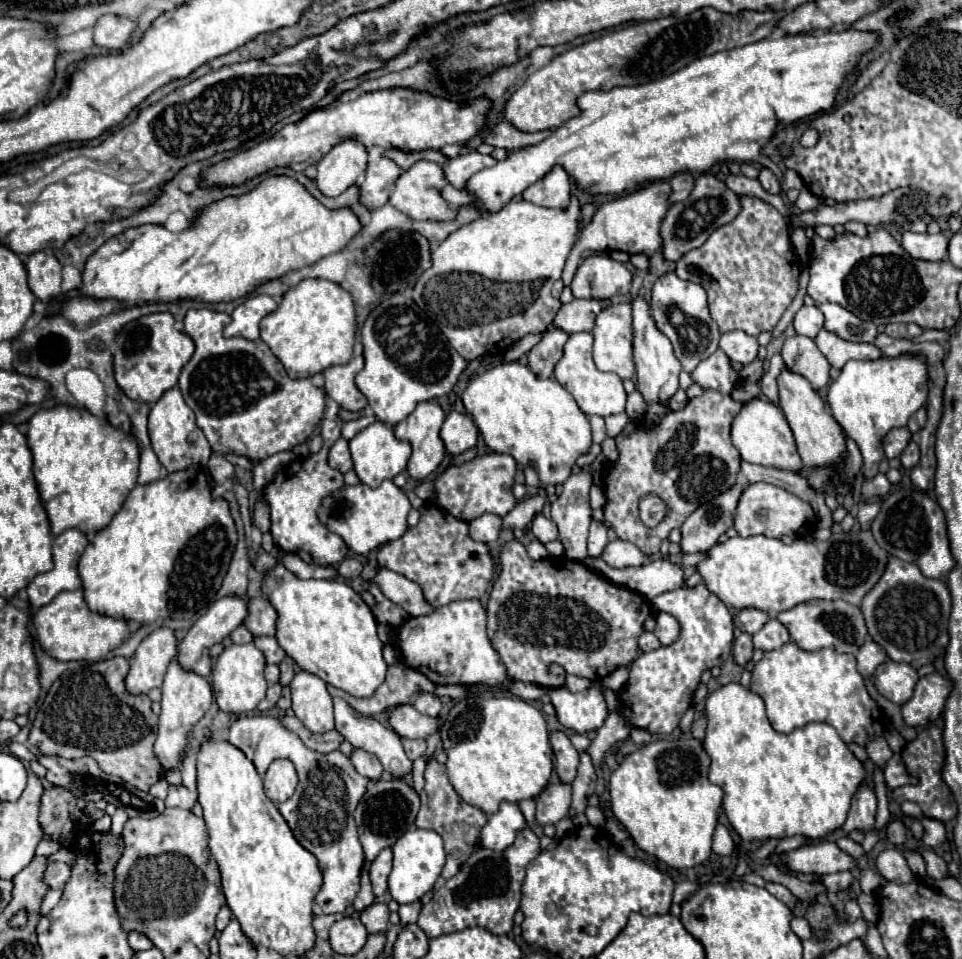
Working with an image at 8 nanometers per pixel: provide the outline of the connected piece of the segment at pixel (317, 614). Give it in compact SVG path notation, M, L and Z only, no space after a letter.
M278 563L272 571L266 573L262 591L268 595L268 601L278 611L278 625L276 625L276 639L280 647L308 673L320 677L322 681L358 697L370 699L376 689L384 683L388 665L382 655L384 643L378 639L376 633L376 619L364 599L344 581L338 579L298 579L290 573L282 563Z

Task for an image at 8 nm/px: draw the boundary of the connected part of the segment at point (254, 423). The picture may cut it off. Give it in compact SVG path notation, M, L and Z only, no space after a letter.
M202 307L202 309L190 309L190 311L186 313L186 317L184 317L184 333L188 333L188 335L194 339L196 351L194 351L192 359L184 365L184 369L182 369L182 373L180 373L180 381L178 381L180 391L182 391L182 395L184 395L184 401L186 401L188 407L194 411L196 423L198 423L198 427L206 433L206 439L208 439L208 443L210 443L210 447L212 447L214 453L220 453L220 455L246 455L246 457L250 457L250 459L262 461L262 459L266 459L266 457L270 457L270 455L274 455L274 453L294 449L298 443L302 443L302 441L306 441L306 439L312 437L312 433L314 433L314 429L316 429L320 417L324 415L324 407L326 407L324 391L322 391L322 389L316 389L316 387L310 383L310 379L296 379L296 381L290 379L290 377L286 375L282 363L278 361L278 357L268 349L268 345L266 345L264 341L248 341L248 339L244 339L244 337L230 337L230 339L226 339L226 337L222 335L222 331L224 331L224 327L226 327L228 323L230 323L230 315L228 315L228 313L220 313L220 311L206 309L206 307Z

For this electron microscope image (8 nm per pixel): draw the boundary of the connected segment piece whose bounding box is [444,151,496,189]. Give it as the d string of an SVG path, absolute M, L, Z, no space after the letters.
M470 151L466 155L450 159L450 163L444 167L444 171L446 171L448 183L452 183L456 189L466 189L466 183L474 173L482 171L484 167L492 167L494 163L496 163L496 159L492 155L482 155L478 151Z

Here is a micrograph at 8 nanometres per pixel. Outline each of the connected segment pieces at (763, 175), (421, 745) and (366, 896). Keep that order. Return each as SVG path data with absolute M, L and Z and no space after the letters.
M762 169L760 175L758 175L758 181L762 183L762 187L764 187L768 193L774 193L774 195L780 193L780 181L778 181L778 177L776 177L770 169Z
M402 737L402 745L404 745L404 751L408 755L408 759L418 759L424 755L426 751L426 741L424 739L408 739L408 737Z
M364 869L364 871L362 871L362 887L360 887L360 893L358 893L356 901L354 901L354 909L356 909L356 911L362 911L362 909L370 907L372 903L374 903L372 881L370 881L370 875L368 875L368 871Z

